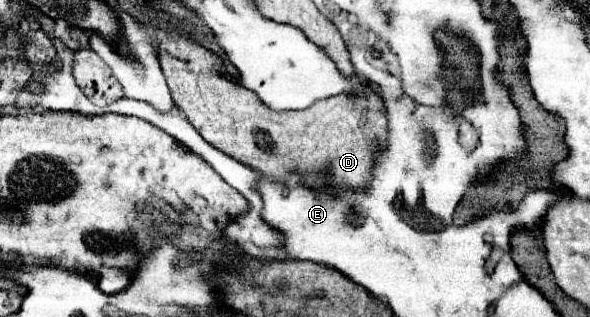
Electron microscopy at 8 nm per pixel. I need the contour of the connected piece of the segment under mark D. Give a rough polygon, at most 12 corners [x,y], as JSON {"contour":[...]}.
{"contour":[[164,30],[174,104],[208,144],[308,188],[362,188],[388,134],[376,90],[274,112]]}

